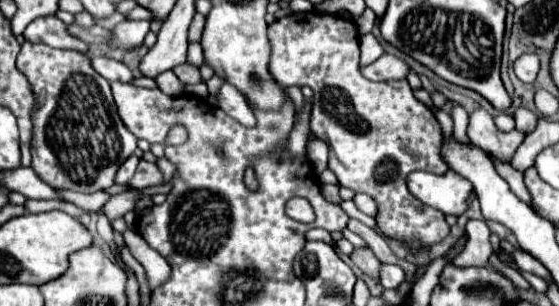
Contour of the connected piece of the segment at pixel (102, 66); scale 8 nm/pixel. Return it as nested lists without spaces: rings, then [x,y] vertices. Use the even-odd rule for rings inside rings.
[[[93,56],[91,66],[97,74],[101,74],[109,82],[131,82],[131,78],[133,78],[131,70],[123,62],[117,62],[117,60],[111,60],[105,56]]]

